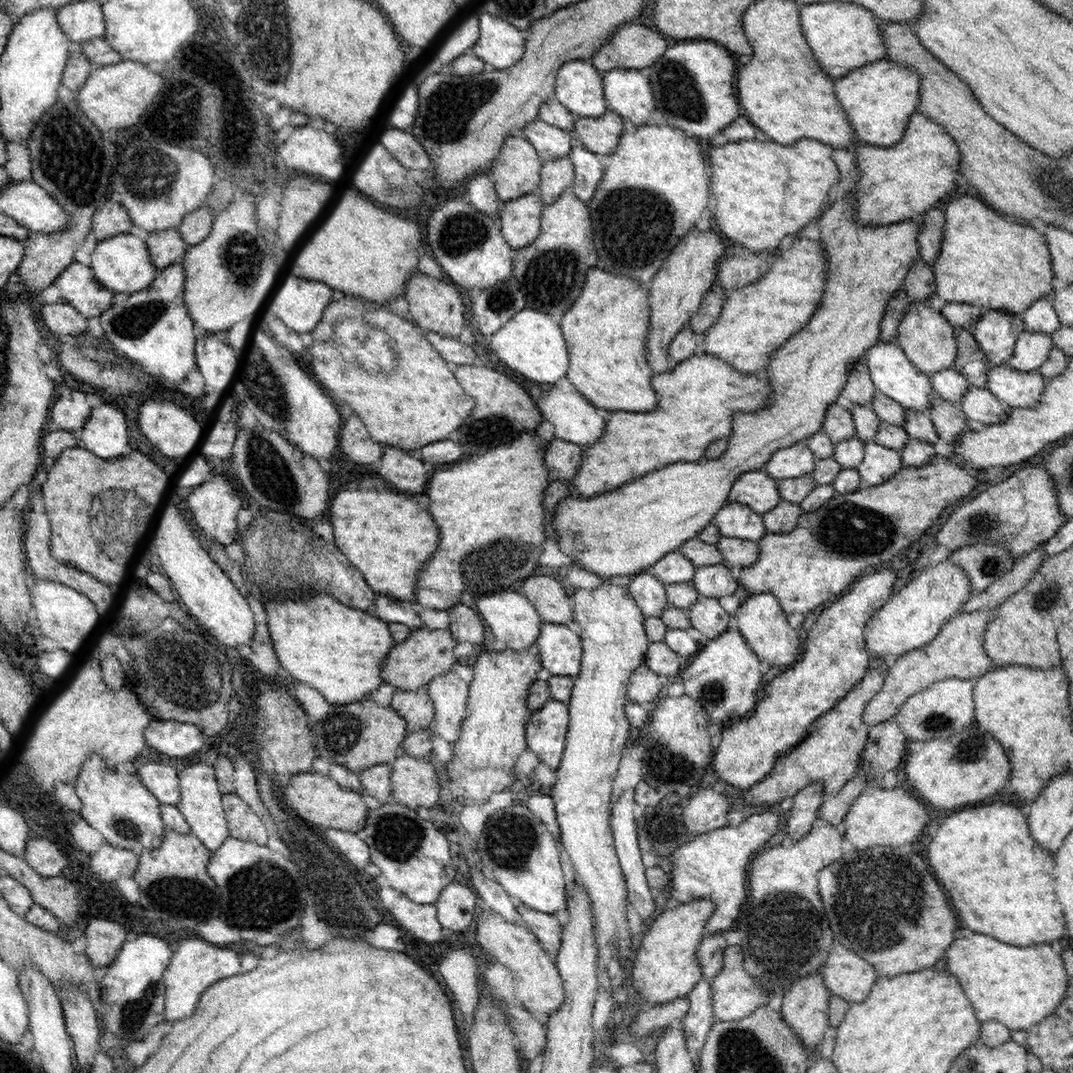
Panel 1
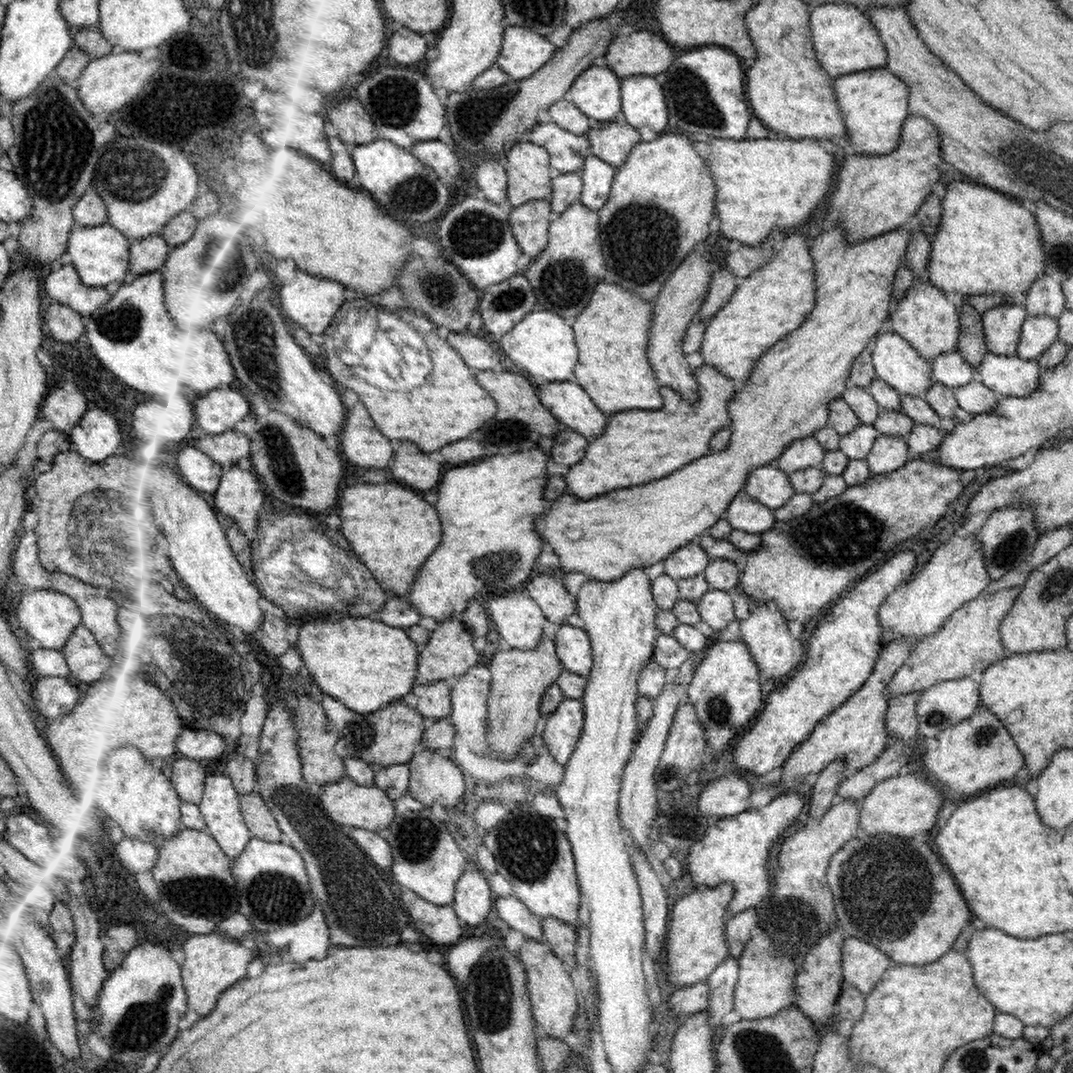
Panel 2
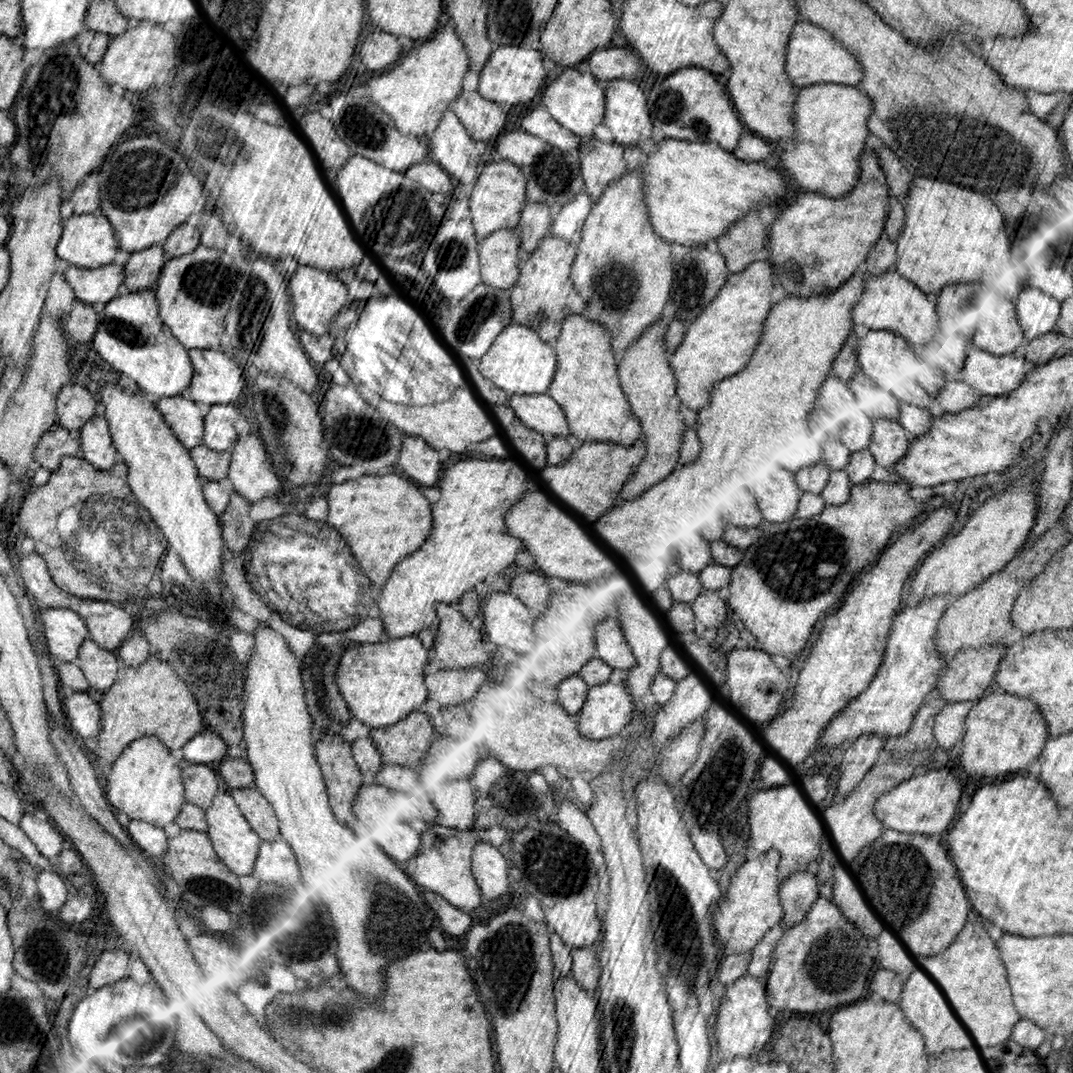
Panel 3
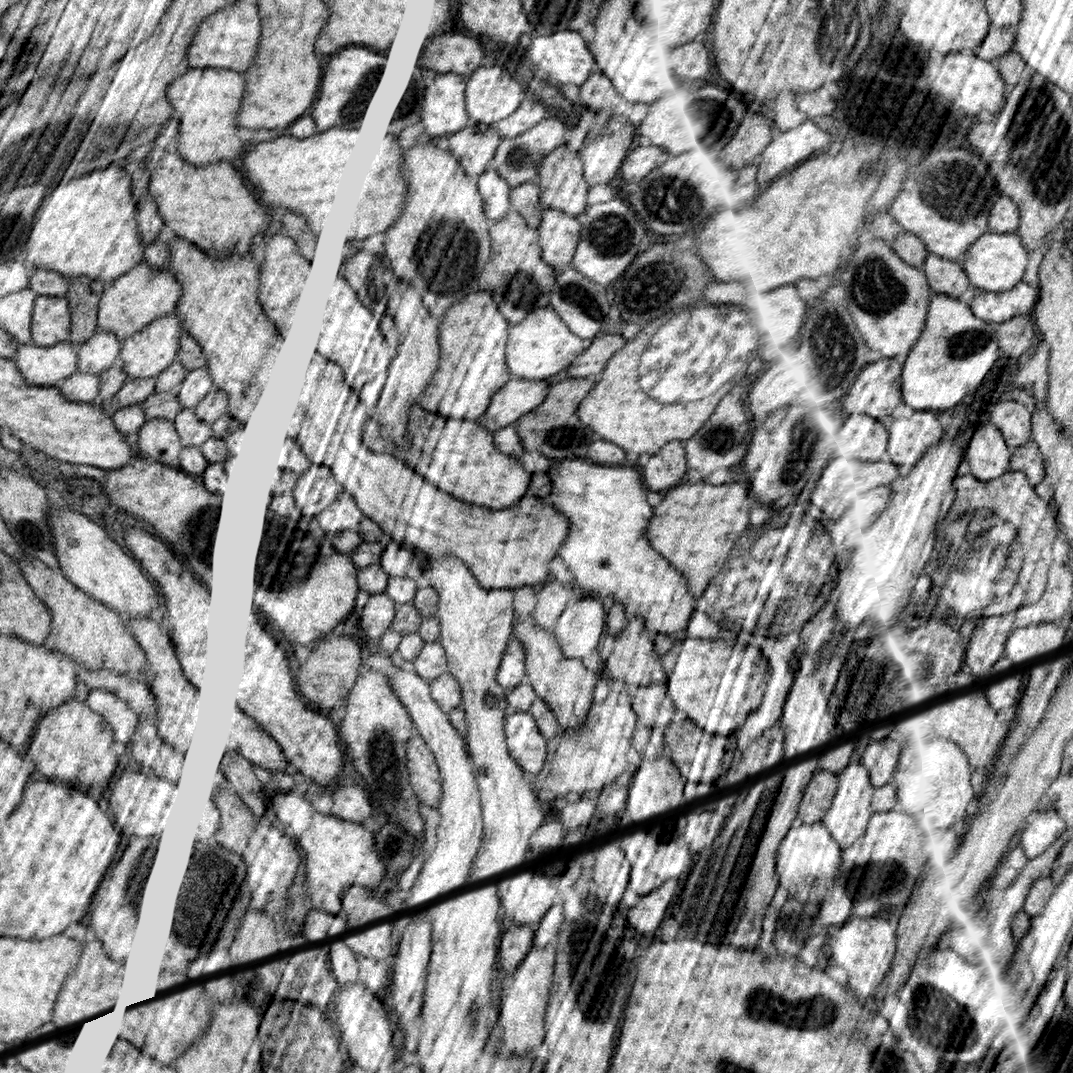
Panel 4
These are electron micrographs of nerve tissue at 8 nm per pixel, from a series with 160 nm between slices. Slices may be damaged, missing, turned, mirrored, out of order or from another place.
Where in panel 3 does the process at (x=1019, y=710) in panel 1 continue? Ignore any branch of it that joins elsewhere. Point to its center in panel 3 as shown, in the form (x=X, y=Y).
(x=1056, y=669)

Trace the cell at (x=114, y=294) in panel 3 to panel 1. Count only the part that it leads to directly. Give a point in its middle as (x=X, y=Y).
(x=90, y=298)

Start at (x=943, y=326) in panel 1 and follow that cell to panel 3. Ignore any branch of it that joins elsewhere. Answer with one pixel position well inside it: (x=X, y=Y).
(x=889, y=303)

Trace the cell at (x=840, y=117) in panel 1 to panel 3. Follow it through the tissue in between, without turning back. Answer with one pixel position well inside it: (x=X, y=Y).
(x=757, y=22)

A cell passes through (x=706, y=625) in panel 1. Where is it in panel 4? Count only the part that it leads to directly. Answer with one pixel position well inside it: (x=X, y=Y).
(x=379, y=612)

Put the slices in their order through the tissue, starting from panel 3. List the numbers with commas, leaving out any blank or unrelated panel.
3, 4, 2, 1

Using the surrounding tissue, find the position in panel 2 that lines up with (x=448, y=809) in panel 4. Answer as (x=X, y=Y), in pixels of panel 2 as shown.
(x=650, y=791)

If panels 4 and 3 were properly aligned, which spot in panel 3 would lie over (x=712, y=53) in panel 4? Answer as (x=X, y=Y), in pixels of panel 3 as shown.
(x=364, y=50)

